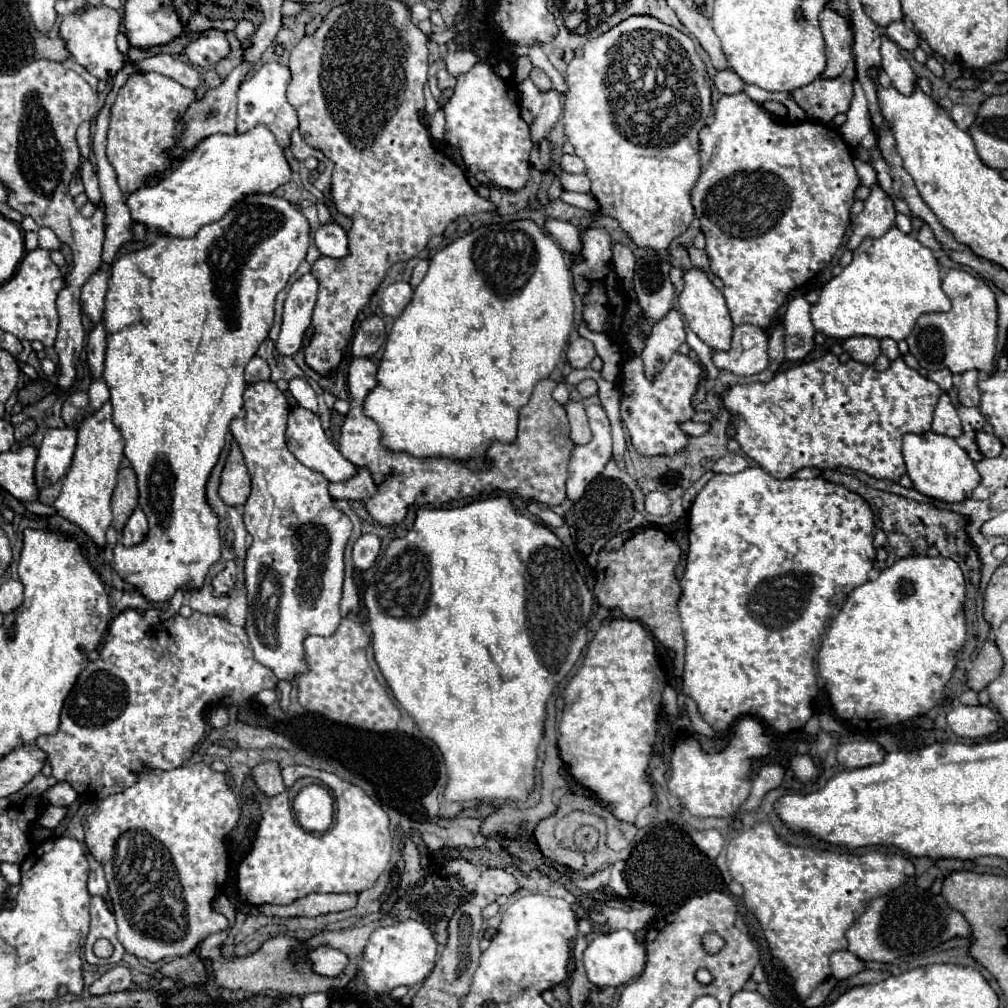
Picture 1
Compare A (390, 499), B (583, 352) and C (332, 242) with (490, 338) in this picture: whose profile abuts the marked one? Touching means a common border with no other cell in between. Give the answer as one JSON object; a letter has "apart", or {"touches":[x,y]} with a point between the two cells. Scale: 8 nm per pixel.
{"A":{"touches":[443,455]},"B":{"touches":[565,348]},"C":"apart"}

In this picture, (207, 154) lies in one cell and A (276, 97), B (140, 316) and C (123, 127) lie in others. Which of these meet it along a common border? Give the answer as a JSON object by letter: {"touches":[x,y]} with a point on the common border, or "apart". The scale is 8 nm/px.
{"A":{"touches":[267,128]},"B":{"touches":[216,220]},"C":{"touches":[153,185]}}

